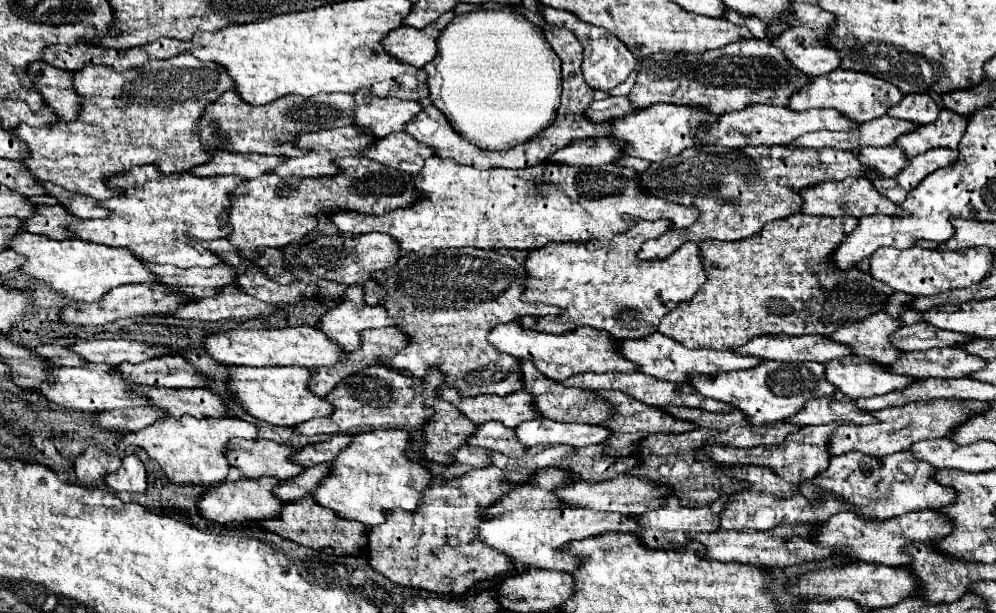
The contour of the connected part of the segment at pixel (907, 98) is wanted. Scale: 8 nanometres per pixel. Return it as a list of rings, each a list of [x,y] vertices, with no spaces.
[[[910,93],[904,95],[904,99],[892,107],[892,111],[888,111],[888,115],[898,117],[898,119],[906,119],[918,125],[926,125],[936,121],[940,113],[940,107],[934,103],[934,99],[930,95],[924,93]]]

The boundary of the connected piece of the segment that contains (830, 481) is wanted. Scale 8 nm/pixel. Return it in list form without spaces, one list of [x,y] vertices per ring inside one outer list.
[[[910,451],[886,455],[886,457],[870,457],[860,453],[848,453],[840,457],[832,457],[832,463],[826,471],[816,475],[816,479],[806,481],[800,487],[810,499],[814,493],[814,485],[826,487],[828,493],[834,493],[848,503],[854,503],[854,511],[862,515],[874,515],[874,519],[888,519],[894,515],[902,515],[908,511],[920,509],[940,509],[956,503],[958,493],[952,487],[944,487],[934,479],[936,467],[926,461],[918,461]]]

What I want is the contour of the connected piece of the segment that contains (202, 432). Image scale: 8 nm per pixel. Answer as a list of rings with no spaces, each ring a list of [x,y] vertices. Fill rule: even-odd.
[[[166,417],[158,419],[152,427],[146,427],[136,433],[126,433],[120,441],[124,449],[128,443],[140,445],[146,449],[150,459],[158,461],[166,477],[174,483],[182,485],[214,485],[222,483],[228,477],[228,469],[232,467],[226,451],[232,437],[242,439],[258,439],[258,427],[244,419],[224,417],[224,419],[192,419],[192,417]]]

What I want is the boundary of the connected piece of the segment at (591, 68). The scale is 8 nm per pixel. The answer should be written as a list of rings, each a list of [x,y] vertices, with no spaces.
[[[544,7],[544,21],[558,25],[558,27],[566,27],[570,29],[578,41],[584,47],[584,79],[592,89],[600,89],[600,91],[610,91],[616,85],[624,83],[626,77],[630,75],[630,71],[634,69],[636,57],[628,51],[628,47],[616,39],[610,31],[604,31],[600,27],[588,25],[582,19],[576,19],[576,15],[572,15],[570,11],[560,11],[560,9],[552,9],[552,7]]]

